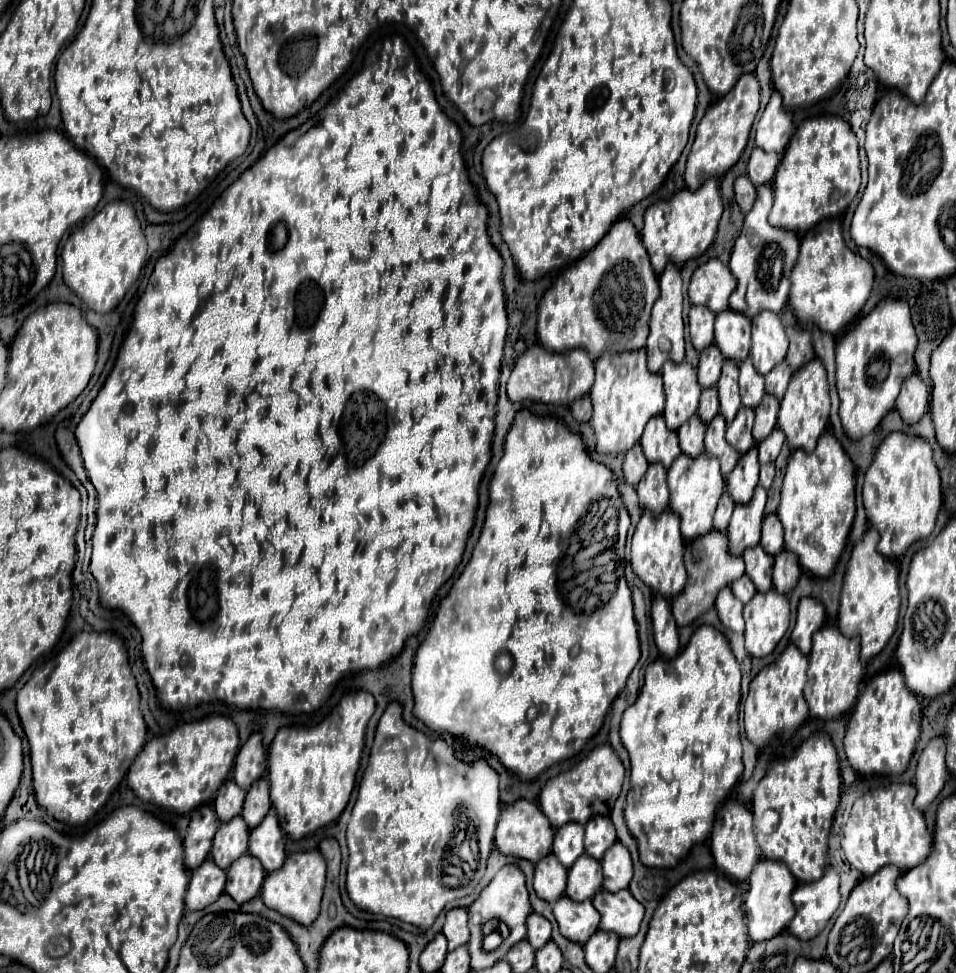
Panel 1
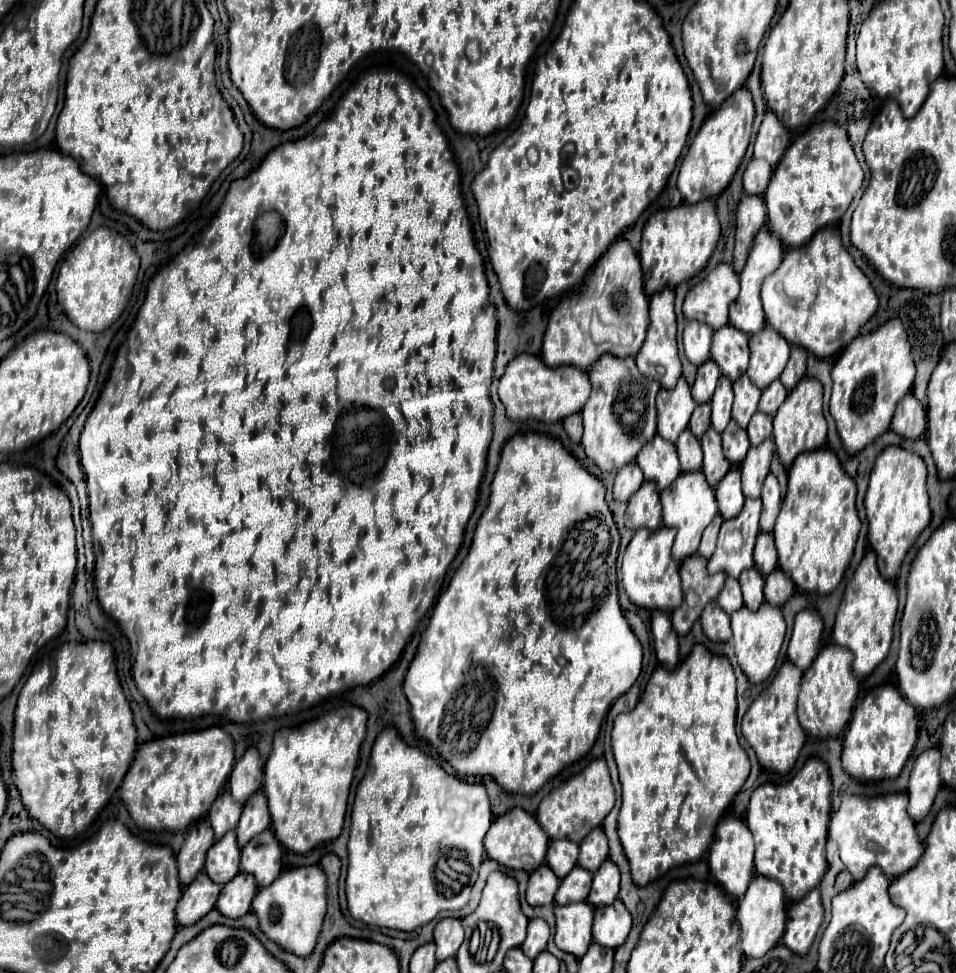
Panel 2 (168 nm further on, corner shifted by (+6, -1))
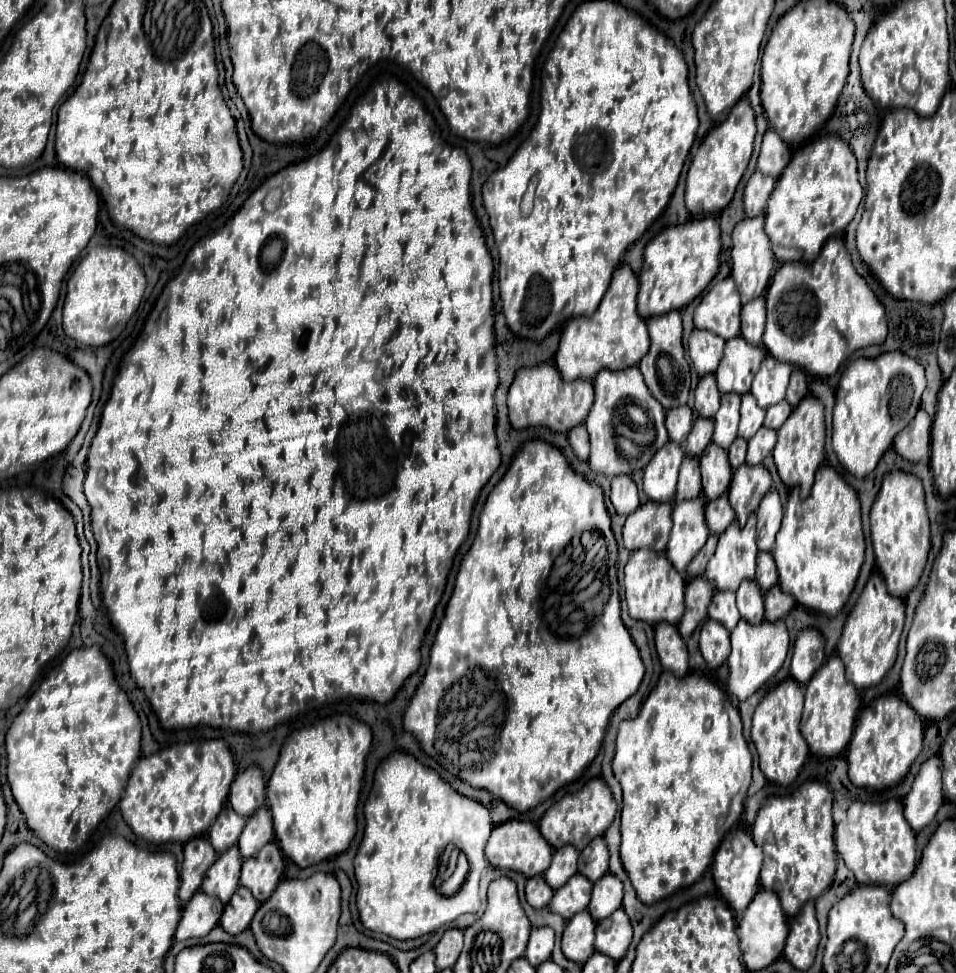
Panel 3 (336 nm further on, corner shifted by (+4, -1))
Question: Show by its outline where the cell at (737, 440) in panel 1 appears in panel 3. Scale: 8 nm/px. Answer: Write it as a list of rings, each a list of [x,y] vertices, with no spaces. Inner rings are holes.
[[[736,438],[734,444],[728,448],[728,462],[732,466],[732,470],[740,468],[746,460],[746,440],[742,438]]]

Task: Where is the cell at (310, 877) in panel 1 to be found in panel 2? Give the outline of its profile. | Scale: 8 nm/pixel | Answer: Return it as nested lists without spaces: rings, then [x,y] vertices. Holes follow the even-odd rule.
[[[312,864],[284,870],[268,888],[258,890],[252,900],[252,910],[256,912],[260,928],[270,940],[298,956],[308,956],[316,946],[326,914],[326,876],[322,868]]]

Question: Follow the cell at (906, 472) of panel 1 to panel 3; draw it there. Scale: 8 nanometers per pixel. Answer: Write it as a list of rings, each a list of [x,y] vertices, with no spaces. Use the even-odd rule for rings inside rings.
[[[890,472],[874,500],[870,512],[870,528],[878,572],[886,580],[892,596],[906,598],[906,594],[918,586],[930,552],[930,526],[922,482],[906,472]]]

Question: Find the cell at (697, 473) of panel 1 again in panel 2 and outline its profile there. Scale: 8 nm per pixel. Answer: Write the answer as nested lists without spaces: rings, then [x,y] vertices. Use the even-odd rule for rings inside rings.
[[[694,470],[694,472],[680,472],[680,476],[668,488],[664,488],[664,492],[660,492],[660,500],[662,500],[664,526],[678,530],[678,534],[674,538],[674,546],[672,546],[672,556],[674,556],[674,560],[682,562],[684,558],[692,556],[698,550],[704,528],[718,514],[716,492],[704,480],[704,472]]]

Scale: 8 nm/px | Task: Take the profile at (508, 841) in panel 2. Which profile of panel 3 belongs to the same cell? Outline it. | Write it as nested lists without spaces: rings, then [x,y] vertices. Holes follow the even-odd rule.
[[[508,820],[504,824],[498,824],[492,830],[492,836],[486,844],[486,858],[494,868],[506,868],[524,874],[526,878],[544,874],[546,868],[550,866],[552,860],[552,848],[546,844],[542,834],[532,822],[518,822],[518,820]]]

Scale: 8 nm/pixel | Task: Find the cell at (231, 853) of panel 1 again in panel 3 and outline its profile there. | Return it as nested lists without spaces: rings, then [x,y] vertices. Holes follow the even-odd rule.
[[[236,848],[226,850],[218,860],[212,864],[212,868],[206,872],[206,880],[202,882],[202,892],[218,896],[222,904],[228,904],[230,896],[238,888],[238,872],[242,868],[242,856]]]

